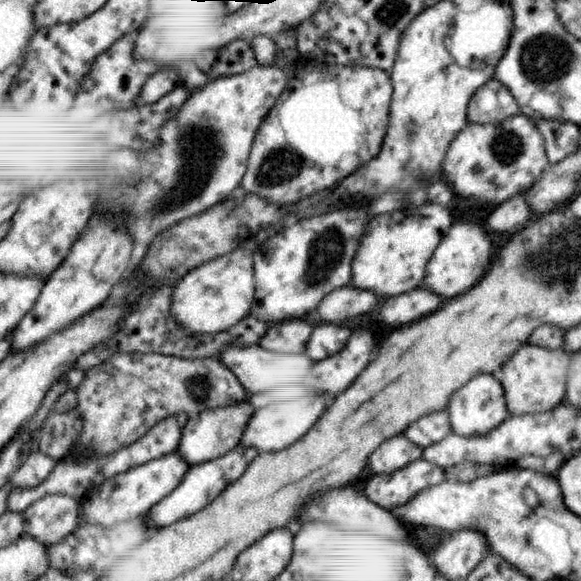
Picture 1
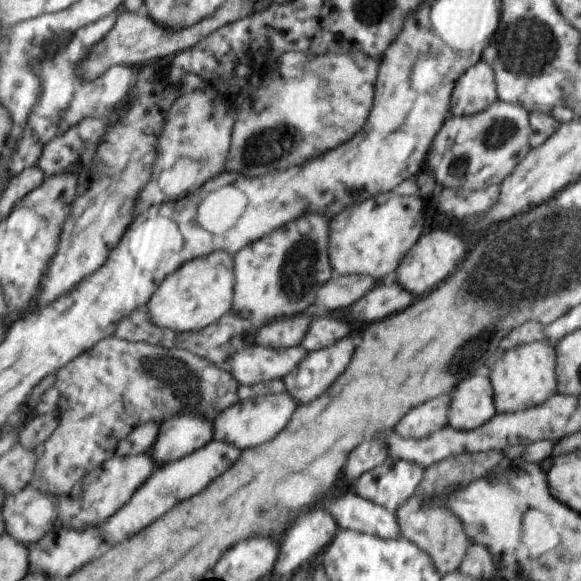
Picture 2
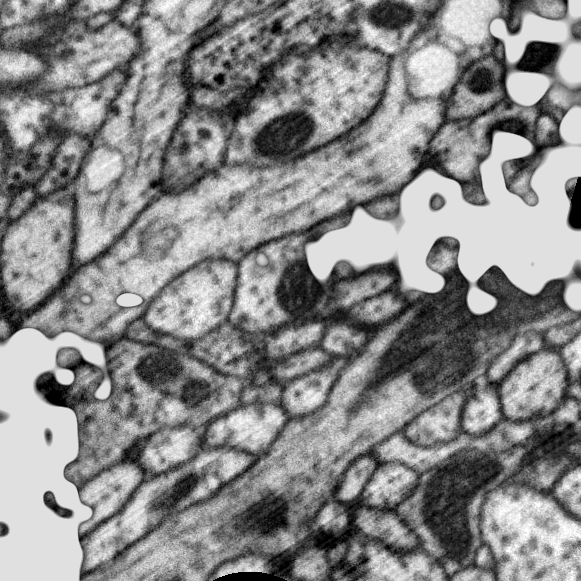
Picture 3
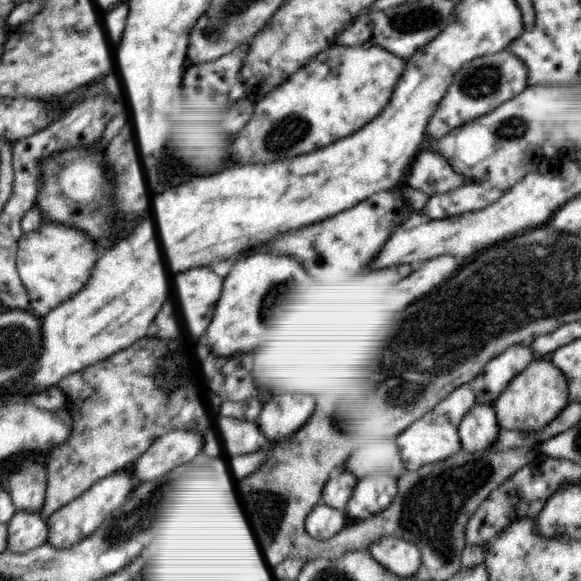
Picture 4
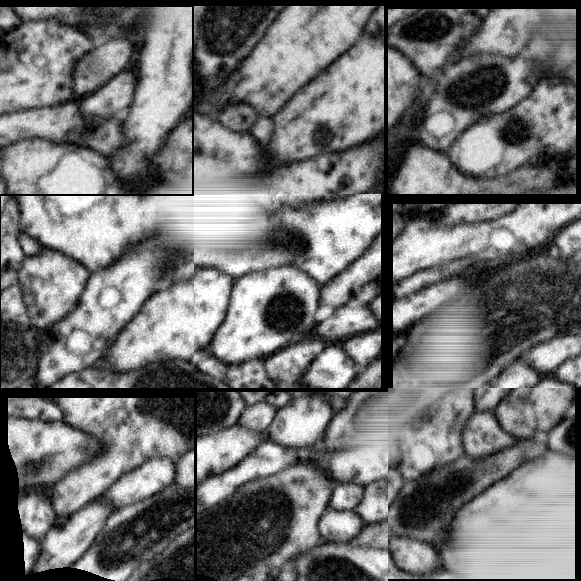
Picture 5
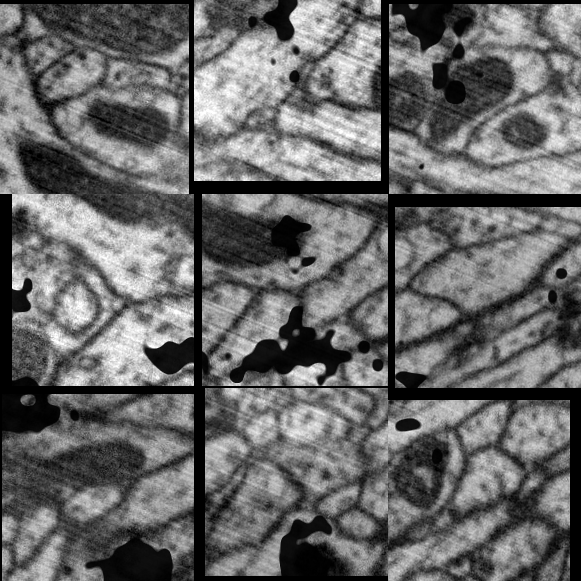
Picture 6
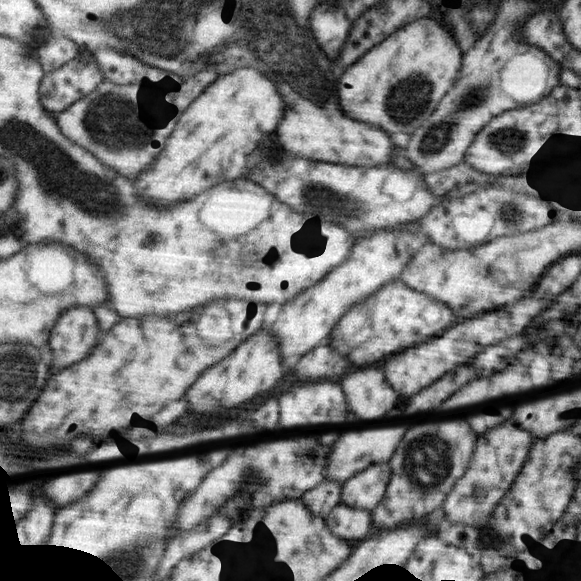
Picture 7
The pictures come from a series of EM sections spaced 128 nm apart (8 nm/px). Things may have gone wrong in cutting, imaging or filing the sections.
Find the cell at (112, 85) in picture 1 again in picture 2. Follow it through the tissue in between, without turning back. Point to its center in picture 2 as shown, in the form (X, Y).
(67, 99)

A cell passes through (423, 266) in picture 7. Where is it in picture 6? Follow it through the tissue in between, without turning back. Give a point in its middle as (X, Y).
(474, 278)

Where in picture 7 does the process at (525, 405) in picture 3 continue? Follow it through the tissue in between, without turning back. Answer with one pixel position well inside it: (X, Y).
(543, 409)

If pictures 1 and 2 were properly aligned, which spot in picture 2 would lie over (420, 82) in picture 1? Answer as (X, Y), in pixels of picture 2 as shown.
(401, 70)

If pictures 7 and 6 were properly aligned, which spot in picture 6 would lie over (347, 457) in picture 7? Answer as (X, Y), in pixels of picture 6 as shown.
(362, 468)

